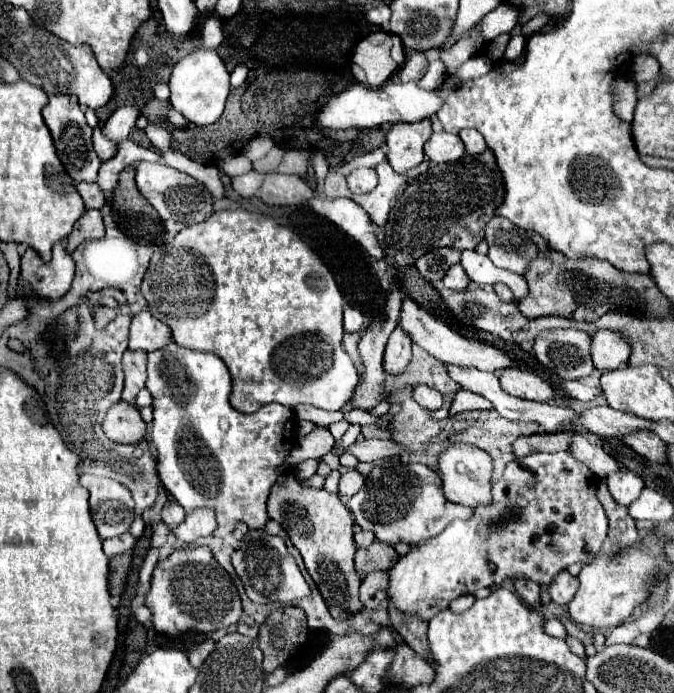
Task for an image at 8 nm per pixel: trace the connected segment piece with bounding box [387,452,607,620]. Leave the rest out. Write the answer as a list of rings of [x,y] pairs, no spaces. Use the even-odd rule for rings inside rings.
[[[569,452],[515,458],[507,464],[501,480],[493,482],[493,498],[489,504],[477,506],[469,520],[453,520],[441,534],[413,546],[411,552],[399,558],[389,570],[389,600],[405,614],[417,614],[423,620],[431,620],[437,612],[449,608],[451,600],[473,594],[479,588],[501,586],[507,578],[525,578],[549,586],[567,566],[591,562],[607,538],[607,516],[595,496],[597,484],[599,478]]]

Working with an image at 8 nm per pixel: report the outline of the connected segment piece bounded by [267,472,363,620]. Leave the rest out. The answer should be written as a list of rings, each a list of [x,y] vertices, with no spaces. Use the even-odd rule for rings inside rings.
[[[287,472],[281,482],[271,488],[267,500],[269,518],[279,522],[283,530],[289,534],[293,546],[303,556],[305,568],[313,582],[317,584],[331,616],[335,620],[349,620],[357,612],[363,610],[363,602],[359,600],[361,576],[355,570],[353,558],[357,552],[353,540],[353,516],[341,502],[341,498],[325,488],[309,488],[303,486],[293,472]]]

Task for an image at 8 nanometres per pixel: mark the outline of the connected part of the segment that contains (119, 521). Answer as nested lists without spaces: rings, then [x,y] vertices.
[[[83,474],[79,478],[79,484],[89,490],[89,508],[91,518],[95,522],[95,528],[105,538],[115,538],[129,530],[133,522],[133,498],[131,492],[113,478],[103,476],[91,476]]]

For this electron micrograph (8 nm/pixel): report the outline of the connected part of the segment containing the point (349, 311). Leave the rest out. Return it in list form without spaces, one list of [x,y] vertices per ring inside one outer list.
[[[345,308],[345,332],[361,332],[365,326],[363,314],[357,308]]]

